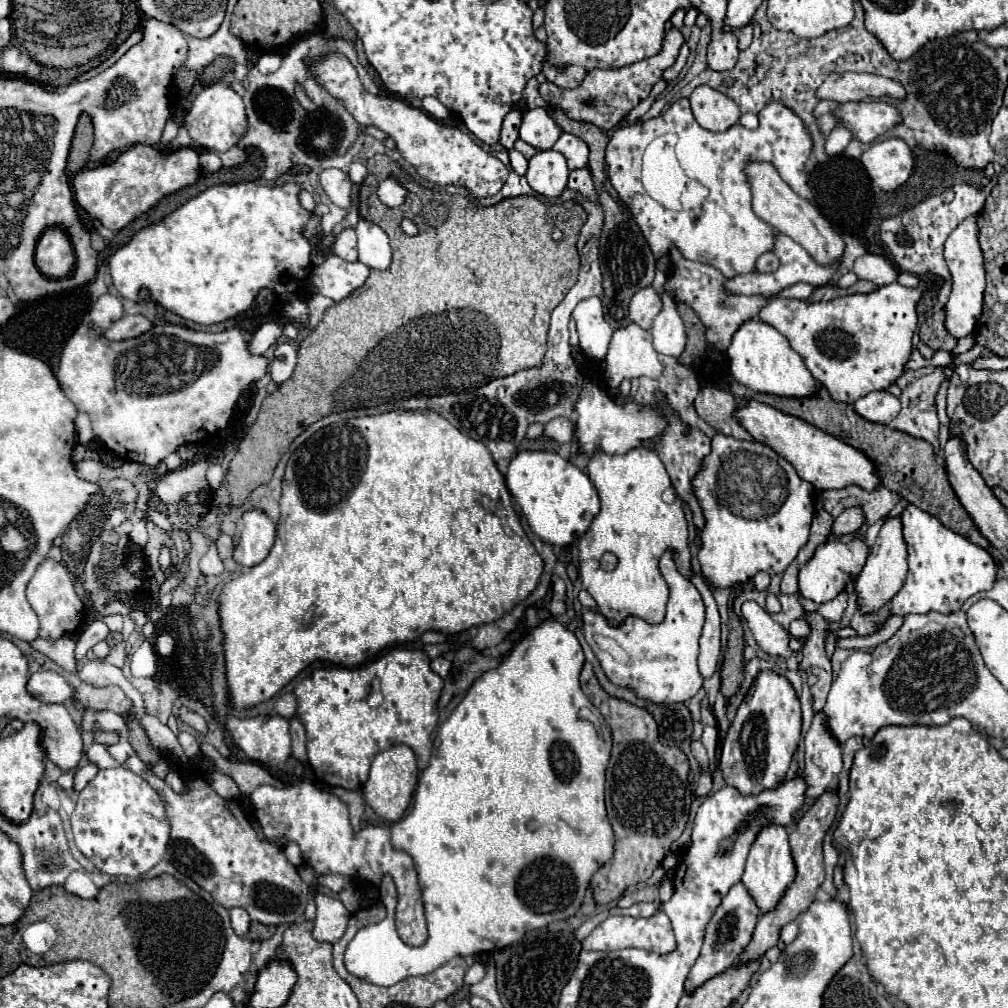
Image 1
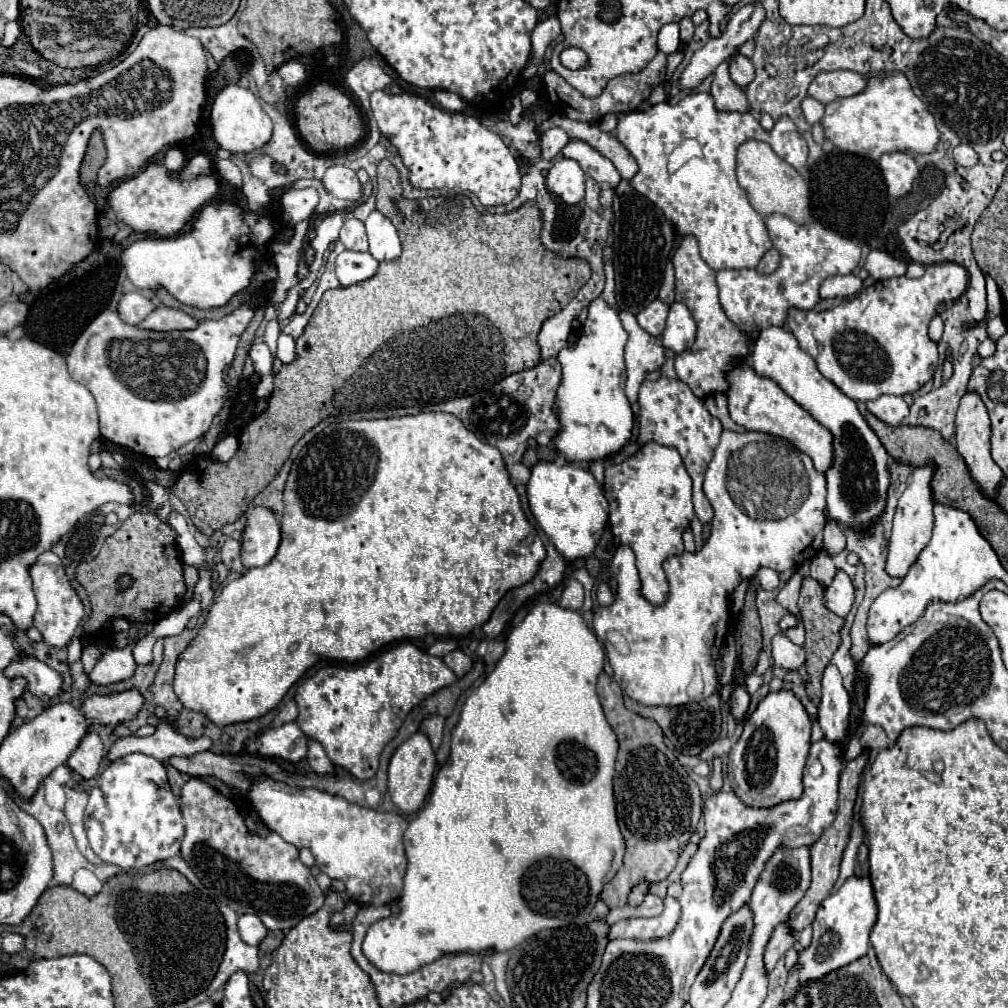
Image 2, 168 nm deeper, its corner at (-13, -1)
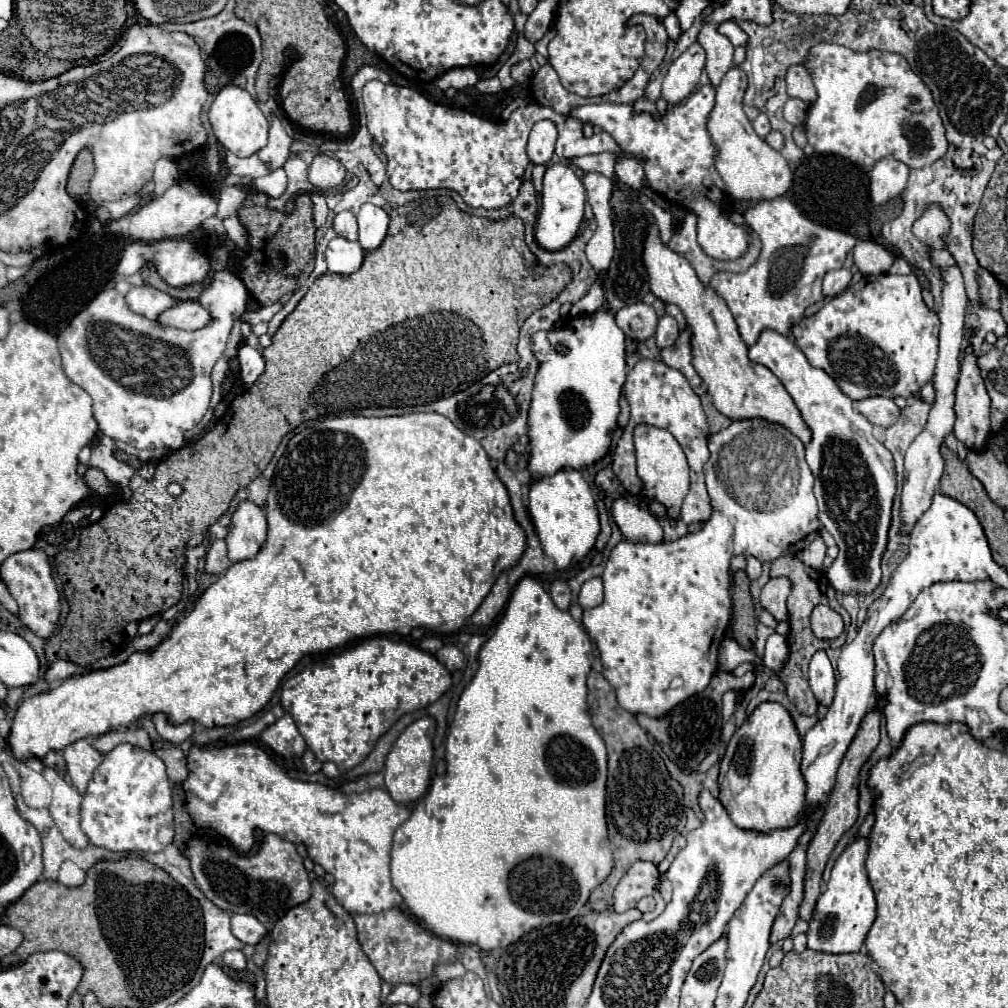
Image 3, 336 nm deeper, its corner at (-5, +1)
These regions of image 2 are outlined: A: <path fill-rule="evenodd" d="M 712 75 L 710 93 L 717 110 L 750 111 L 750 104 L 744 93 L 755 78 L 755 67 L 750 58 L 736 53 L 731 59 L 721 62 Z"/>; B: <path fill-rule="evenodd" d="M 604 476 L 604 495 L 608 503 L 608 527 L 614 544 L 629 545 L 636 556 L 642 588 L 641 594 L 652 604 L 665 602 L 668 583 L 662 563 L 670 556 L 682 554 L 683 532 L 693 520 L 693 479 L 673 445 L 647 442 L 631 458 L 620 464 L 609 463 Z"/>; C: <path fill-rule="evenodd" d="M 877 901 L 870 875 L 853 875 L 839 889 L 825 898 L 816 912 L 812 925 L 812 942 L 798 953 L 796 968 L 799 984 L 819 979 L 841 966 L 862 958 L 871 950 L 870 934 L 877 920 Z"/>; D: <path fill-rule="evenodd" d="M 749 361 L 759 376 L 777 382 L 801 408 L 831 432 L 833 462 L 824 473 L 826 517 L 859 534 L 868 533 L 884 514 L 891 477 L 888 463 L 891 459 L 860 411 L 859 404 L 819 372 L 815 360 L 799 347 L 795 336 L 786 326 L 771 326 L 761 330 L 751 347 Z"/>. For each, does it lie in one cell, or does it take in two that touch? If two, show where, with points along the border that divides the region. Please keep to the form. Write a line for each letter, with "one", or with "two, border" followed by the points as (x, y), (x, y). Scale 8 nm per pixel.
A: two, border (731, 59), (729, 77), (743, 91)
B: one
C: one
D: one

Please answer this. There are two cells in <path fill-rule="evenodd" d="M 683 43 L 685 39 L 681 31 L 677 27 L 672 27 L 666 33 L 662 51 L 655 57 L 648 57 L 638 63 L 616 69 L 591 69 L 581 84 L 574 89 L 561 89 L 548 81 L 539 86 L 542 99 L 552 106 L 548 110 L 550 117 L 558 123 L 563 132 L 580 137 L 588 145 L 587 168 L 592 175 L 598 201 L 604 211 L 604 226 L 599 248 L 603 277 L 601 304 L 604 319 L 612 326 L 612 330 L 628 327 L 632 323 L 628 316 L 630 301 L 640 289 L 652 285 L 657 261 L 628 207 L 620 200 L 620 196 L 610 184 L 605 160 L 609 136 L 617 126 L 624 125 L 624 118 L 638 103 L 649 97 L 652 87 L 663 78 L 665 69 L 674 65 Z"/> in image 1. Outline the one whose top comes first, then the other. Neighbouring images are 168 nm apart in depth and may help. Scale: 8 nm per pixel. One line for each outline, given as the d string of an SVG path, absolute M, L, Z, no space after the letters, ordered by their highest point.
M672 27L666 33L662 51L655 57L648 57L638 63L616 69L591 69L581 84L574 89L561 89L545 81L539 86L540 95L553 108L565 111L573 121L589 123L597 129L612 133L617 126L624 125L624 118L638 103L649 97L652 87L663 78L665 69L674 65L683 43L685 39L681 31L677 27Z
M549 108L550 117L558 123L563 132L572 133L580 137L589 149L589 161L587 168L593 178L593 183L598 195L598 201L604 211L604 226L600 236L599 260L603 277L603 296L601 304L604 319L612 326L612 330L628 327L632 323L629 313L630 301L640 289L650 287L654 281L656 258L646 244L644 236L636 221L629 213L628 207L620 200L620 196L610 184L605 153L610 141L610 133L597 129L595 125L573 121L565 111L557 108Z

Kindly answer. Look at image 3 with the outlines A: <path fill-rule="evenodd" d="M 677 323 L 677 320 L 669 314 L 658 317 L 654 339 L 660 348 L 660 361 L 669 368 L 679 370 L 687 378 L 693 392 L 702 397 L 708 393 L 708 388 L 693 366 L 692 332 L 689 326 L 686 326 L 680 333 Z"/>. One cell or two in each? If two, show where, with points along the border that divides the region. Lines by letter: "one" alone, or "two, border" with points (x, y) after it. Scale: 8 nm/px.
A: two, border (680, 333), (673, 345), (660, 349)

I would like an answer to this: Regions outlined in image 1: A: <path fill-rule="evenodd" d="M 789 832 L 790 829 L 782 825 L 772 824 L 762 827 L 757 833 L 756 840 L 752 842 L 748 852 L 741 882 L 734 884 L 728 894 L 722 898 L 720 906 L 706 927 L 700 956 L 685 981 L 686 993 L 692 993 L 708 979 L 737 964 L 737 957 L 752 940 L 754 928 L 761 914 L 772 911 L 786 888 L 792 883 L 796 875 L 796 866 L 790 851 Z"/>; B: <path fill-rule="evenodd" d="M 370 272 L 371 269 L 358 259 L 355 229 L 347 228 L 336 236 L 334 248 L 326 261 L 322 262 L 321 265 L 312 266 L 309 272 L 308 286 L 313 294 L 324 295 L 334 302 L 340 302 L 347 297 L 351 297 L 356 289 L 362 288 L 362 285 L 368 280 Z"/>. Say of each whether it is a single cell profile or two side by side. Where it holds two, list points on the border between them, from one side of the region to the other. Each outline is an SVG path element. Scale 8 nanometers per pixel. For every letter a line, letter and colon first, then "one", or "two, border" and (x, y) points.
A: two, border (741, 881), (752, 897), (761, 913)
B: two, border (330, 253), (333, 252), (348, 261), (358, 260)

